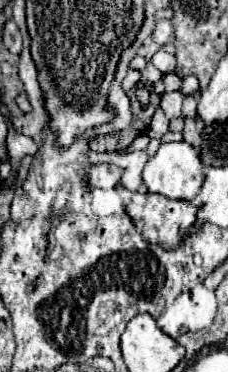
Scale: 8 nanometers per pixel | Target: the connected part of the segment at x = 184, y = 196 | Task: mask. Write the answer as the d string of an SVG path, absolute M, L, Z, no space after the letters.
M169 142L161 144L155 156L149 158L143 170L143 182L149 192L163 194L175 200L193 200L205 182L205 164L199 158L199 152L187 142Z

